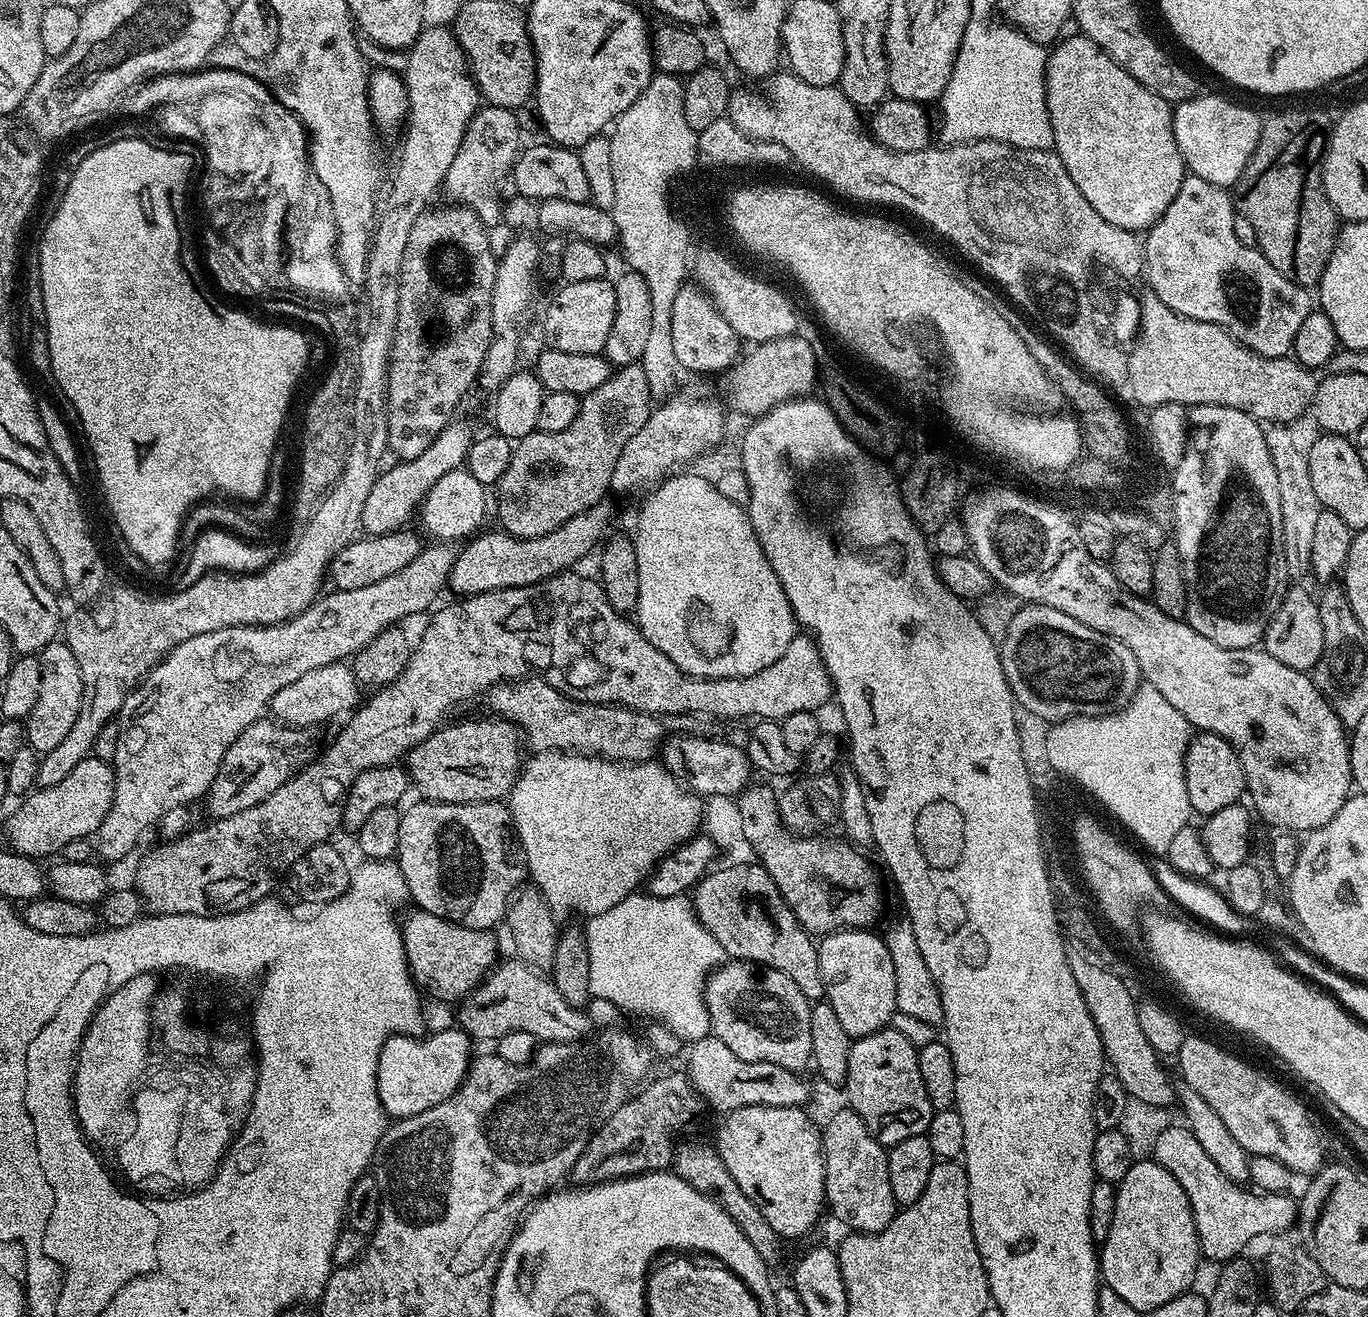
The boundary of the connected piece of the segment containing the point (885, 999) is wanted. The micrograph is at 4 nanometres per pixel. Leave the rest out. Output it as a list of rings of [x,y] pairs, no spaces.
[[[845,928],[828,933],[818,944],[826,1002],[838,1014],[846,1034],[853,1038],[889,1027],[897,1013],[894,962],[884,936],[874,933],[862,928]]]

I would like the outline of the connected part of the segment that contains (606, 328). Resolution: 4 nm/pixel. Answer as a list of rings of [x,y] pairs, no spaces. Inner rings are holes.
[[[611,279],[591,280],[590,282],[561,283],[561,288],[552,296],[548,309],[544,312],[544,344],[554,350],[562,350],[562,354],[594,354],[603,353],[606,338],[610,338],[610,330],[614,326],[616,313],[616,285]]]

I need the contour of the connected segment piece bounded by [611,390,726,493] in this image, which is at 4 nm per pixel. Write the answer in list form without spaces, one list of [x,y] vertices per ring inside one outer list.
[[[677,391],[667,400],[657,403],[650,418],[646,418],[646,426],[642,426],[642,430],[638,430],[638,434],[634,434],[626,446],[622,446],[622,454],[618,454],[612,475],[613,493],[643,493],[661,483],[673,470],[679,469],[676,468],[679,464],[696,460],[703,452],[719,446],[724,436],[725,405],[708,396],[684,391]]]

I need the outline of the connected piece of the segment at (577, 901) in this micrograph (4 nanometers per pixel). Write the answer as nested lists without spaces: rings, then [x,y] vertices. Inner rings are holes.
[[[540,750],[523,761],[520,777],[516,780],[511,792],[506,797],[506,807],[512,813],[512,826],[522,849],[522,860],[526,865],[527,875],[532,876],[531,883],[535,885],[556,918],[568,916],[571,912],[581,912],[584,918],[602,914],[604,910],[616,906],[628,895],[635,893],[656,871],[665,858],[672,855],[677,848],[688,843],[693,836],[701,831],[702,800],[695,792],[684,787],[663,763],[656,762],[617,762],[605,760],[598,756],[577,756],[570,752],[555,750]]]

